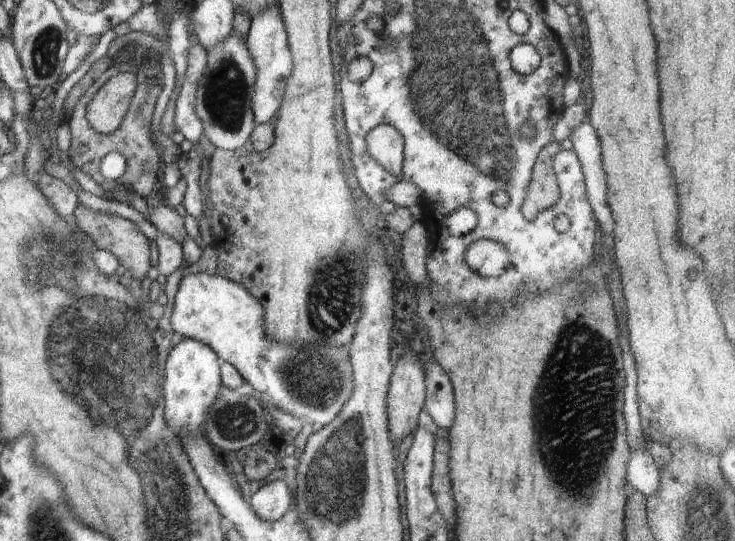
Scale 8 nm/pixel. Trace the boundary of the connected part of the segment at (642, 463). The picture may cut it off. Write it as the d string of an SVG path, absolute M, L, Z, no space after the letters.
M644 446L637 451L631 451L626 478L646 498L653 497L660 490L660 468L656 467L652 456Z

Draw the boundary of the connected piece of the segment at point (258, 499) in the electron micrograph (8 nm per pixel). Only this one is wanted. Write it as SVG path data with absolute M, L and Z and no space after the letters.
M274 481L261 486L248 501L260 520L274 522L290 508L294 494L284 481Z

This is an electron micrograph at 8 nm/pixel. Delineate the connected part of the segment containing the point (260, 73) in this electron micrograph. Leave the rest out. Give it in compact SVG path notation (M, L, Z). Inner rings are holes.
M271 5L263 9L251 20L250 31L245 43L257 70L251 98L253 119L256 125L268 123L282 104L287 80L293 70L293 58L278 5Z

